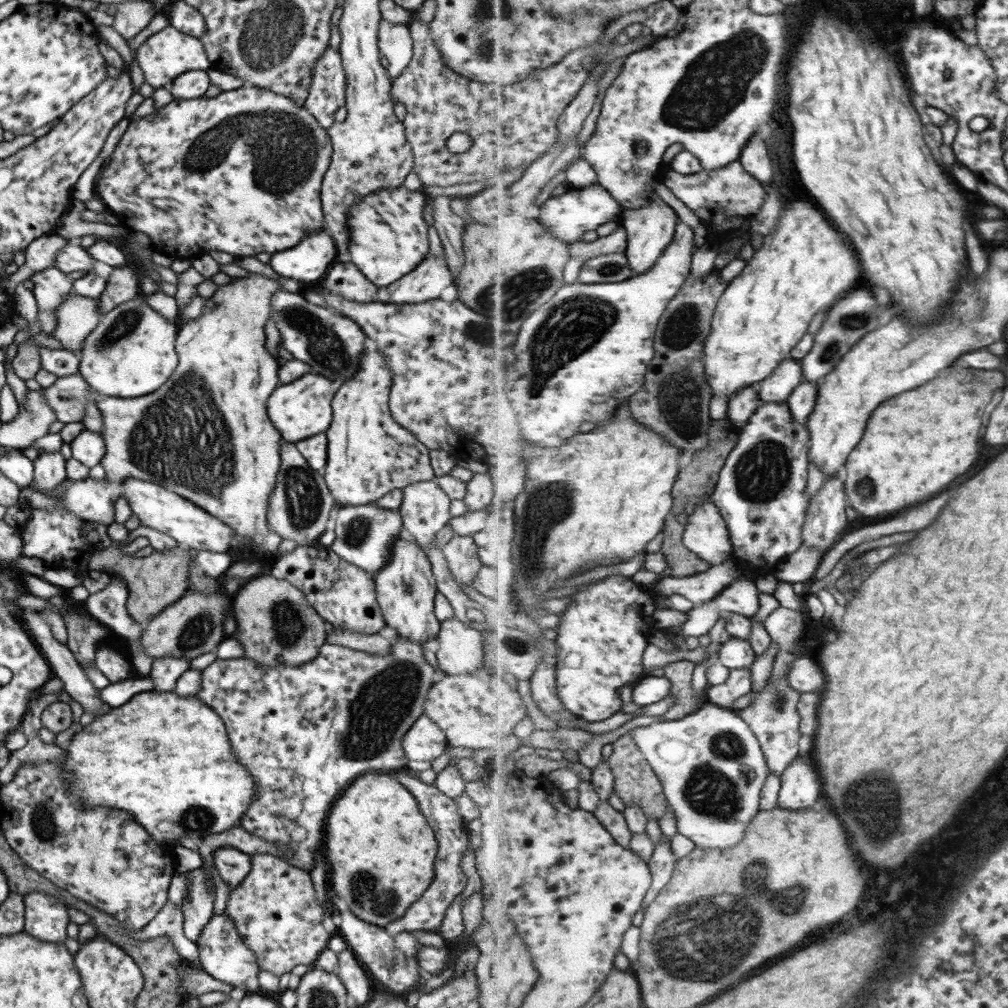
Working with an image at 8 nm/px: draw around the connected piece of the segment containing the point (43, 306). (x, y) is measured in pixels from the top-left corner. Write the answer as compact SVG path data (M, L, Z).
M54 267L45 268L30 277L37 307L37 320L42 333L50 334L54 329L54 308L72 292L72 284L65 281L65 274Z

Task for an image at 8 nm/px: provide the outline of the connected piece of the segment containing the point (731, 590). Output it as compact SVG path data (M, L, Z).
M749 578L735 580L713 600L694 606L689 612L689 621L682 625L682 633L695 637L708 634L715 623L729 612L754 617L759 612L759 604L761 600L755 581Z

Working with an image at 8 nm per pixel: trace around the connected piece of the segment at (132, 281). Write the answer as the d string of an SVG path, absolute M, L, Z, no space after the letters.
M129 266L113 267L106 279L106 285L96 298L101 314L109 312L114 306L140 294L137 272Z

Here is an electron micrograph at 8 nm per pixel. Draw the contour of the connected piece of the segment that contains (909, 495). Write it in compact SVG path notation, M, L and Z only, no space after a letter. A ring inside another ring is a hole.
M959 368L909 394L891 398L873 414L861 446L853 450L844 482L848 504L865 518L889 518L895 512L935 498L979 460L979 432L985 408L1007 378L1003 372Z

